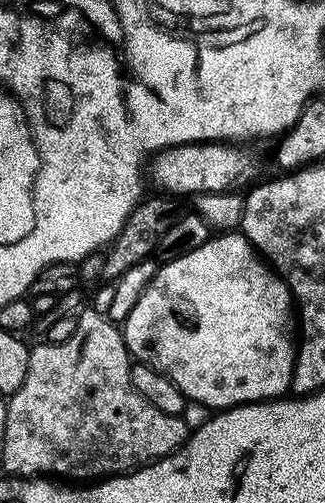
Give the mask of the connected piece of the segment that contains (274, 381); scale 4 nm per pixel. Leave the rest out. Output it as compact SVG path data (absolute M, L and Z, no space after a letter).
M222 231L211 236L210 240L204 243L204 247L196 247L196 251L174 257L159 268L144 295L136 299L136 307L132 307L132 315L128 315L124 323L124 336L126 350L135 362L151 365L153 369L172 379L172 383L176 383L176 387L180 387L182 394L189 400L204 403L211 411L221 411L231 409L234 405L251 405L254 401L273 401L281 398L290 389L296 352L296 306L290 295L290 288L259 256L250 240L238 231Z

